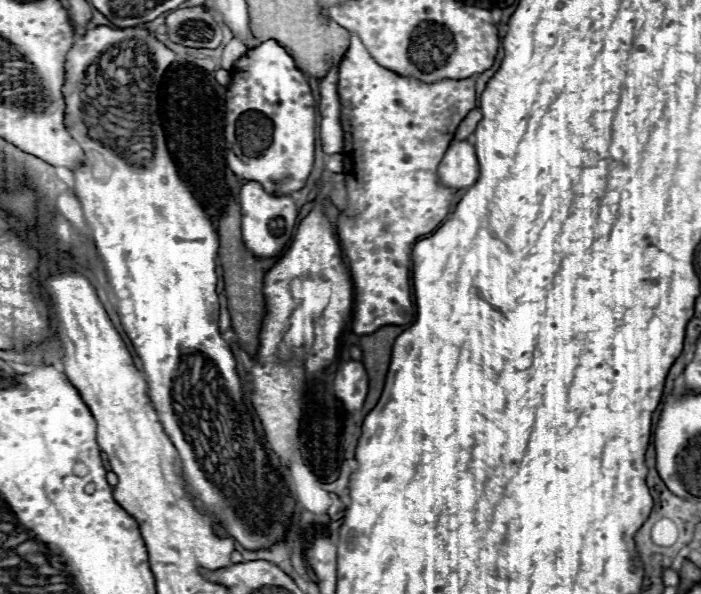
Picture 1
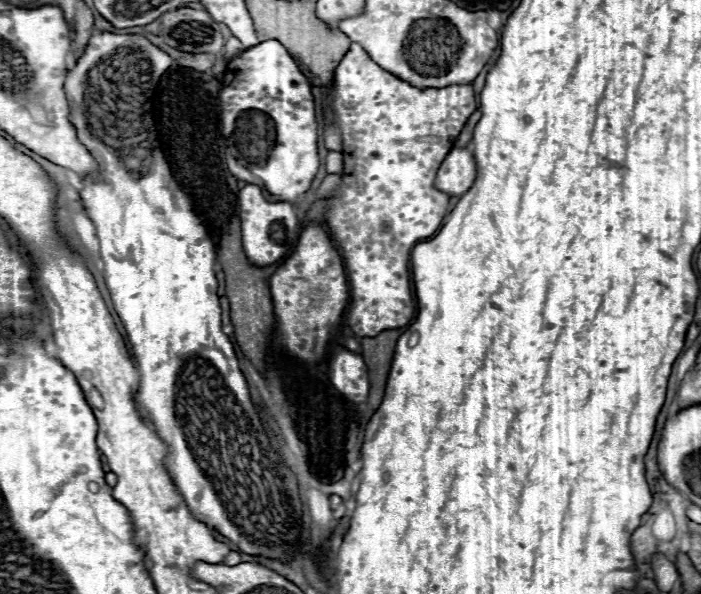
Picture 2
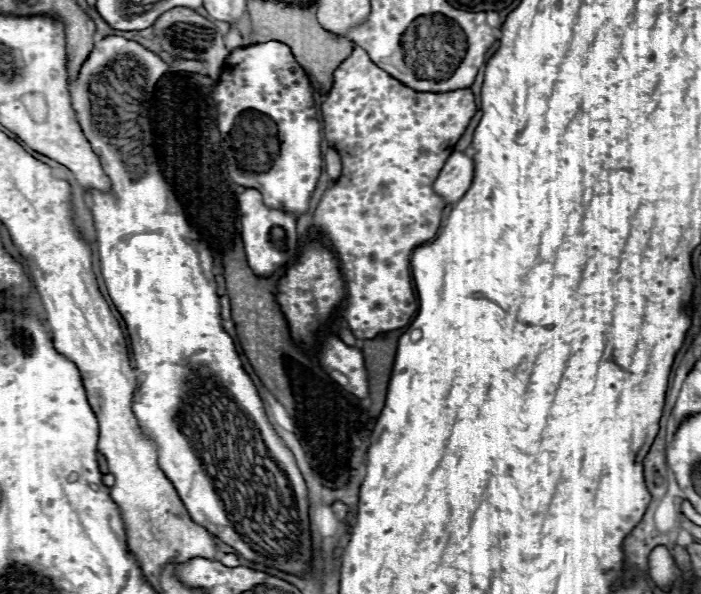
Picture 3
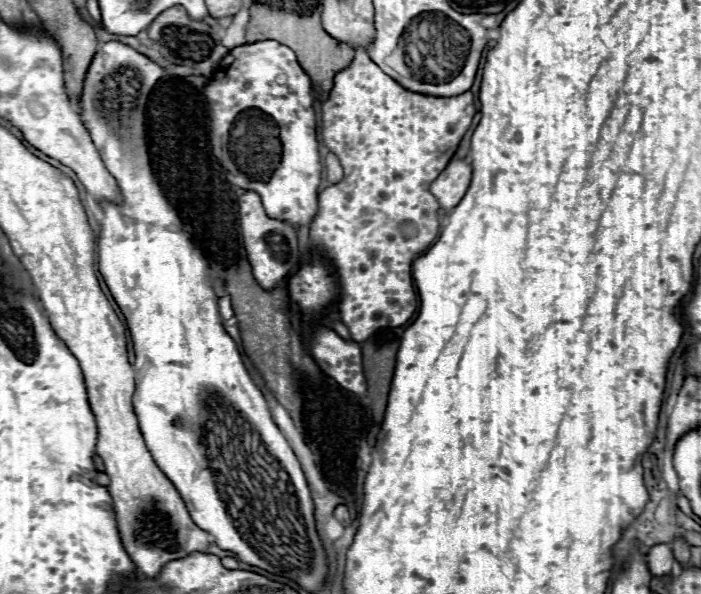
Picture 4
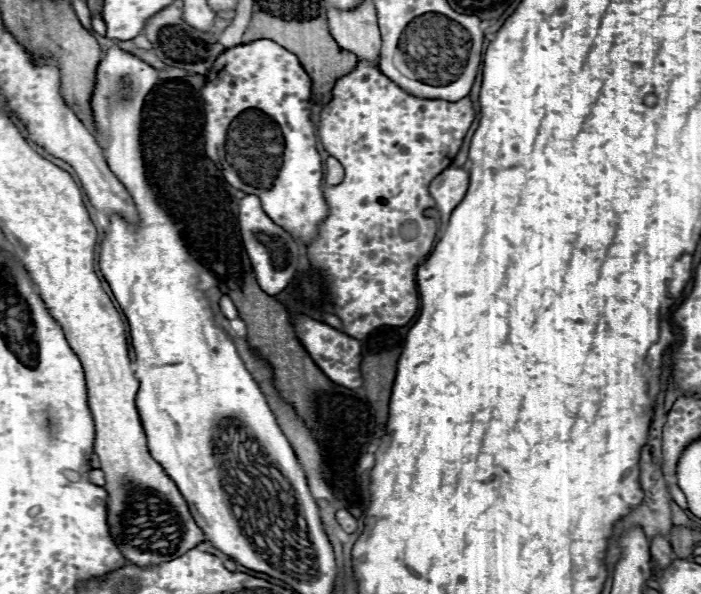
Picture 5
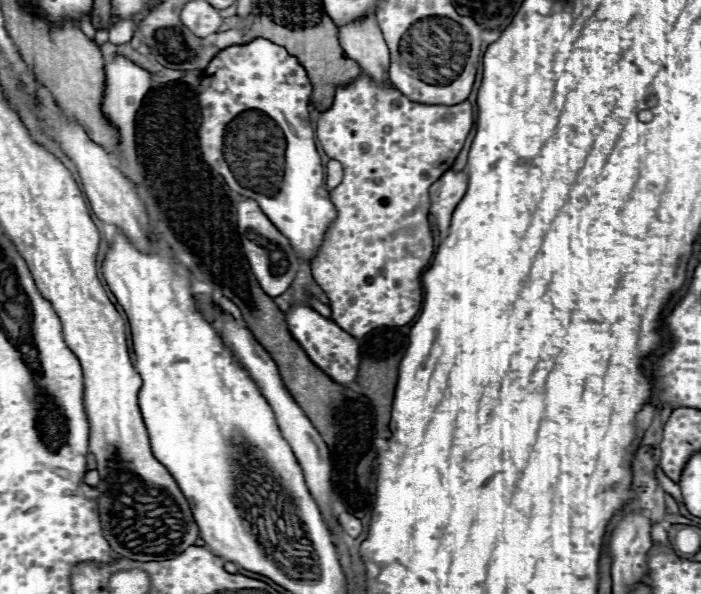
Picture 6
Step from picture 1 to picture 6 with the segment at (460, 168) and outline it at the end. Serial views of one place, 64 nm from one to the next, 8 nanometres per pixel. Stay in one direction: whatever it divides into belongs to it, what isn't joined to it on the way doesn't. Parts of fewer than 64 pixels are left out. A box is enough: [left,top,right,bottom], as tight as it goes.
[430,172,468,236]

